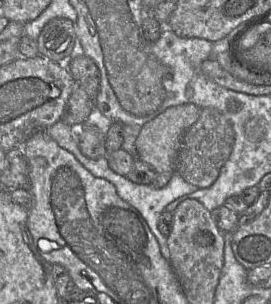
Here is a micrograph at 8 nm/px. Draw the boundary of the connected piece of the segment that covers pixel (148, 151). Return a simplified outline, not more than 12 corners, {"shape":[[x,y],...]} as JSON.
{"shape":[[194,104],[169,107],[136,135],[137,159],[174,173],[182,136],[199,118]]}

